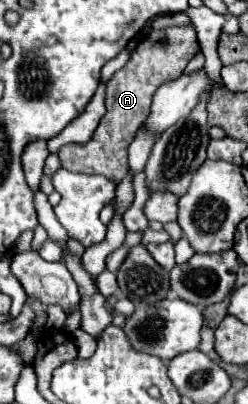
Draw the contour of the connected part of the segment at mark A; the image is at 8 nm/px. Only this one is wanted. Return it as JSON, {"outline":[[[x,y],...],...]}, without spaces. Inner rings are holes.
{"outline":[[[172,26],[162,32],[142,40],[126,66],[114,74],[114,78],[106,86],[106,114],[100,120],[94,136],[86,144],[66,144],[58,150],[60,162],[70,172],[84,174],[104,174],[112,178],[116,184],[124,178],[128,170],[128,146],[134,140],[136,130],[148,118],[148,106],[152,102],[152,94],[168,80],[176,80],[188,60],[198,52],[196,30],[192,26]]]}

